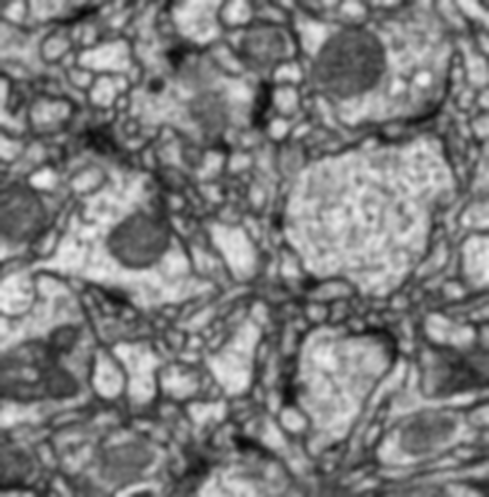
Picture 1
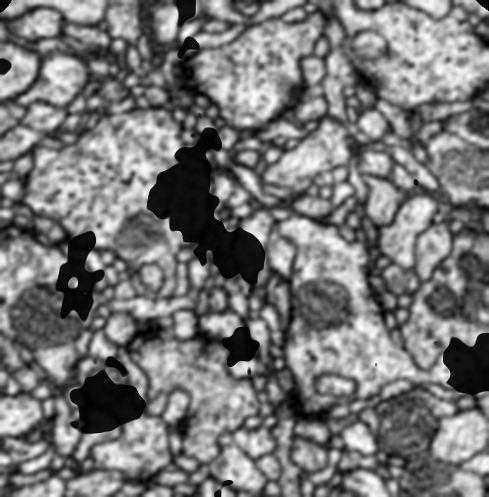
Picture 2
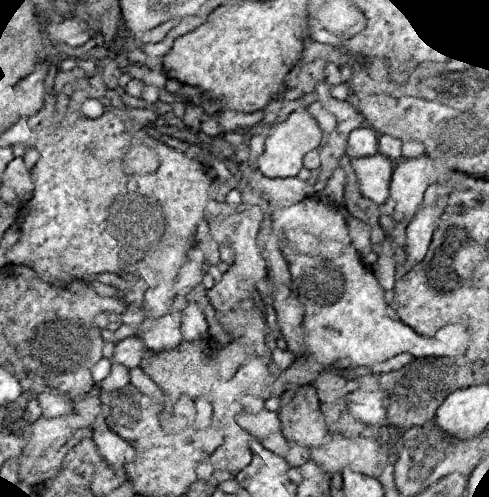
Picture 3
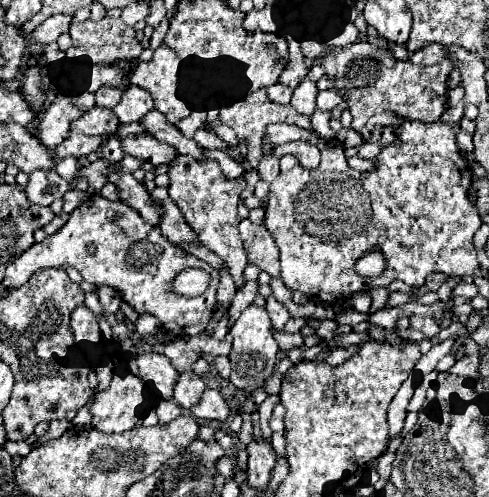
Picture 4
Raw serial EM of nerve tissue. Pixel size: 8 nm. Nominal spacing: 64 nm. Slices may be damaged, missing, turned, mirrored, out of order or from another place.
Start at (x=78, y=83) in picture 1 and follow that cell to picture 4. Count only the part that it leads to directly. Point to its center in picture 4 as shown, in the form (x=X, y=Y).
(x=107, y=97)

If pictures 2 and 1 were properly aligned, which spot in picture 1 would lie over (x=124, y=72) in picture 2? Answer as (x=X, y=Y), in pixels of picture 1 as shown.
(x=438, y=303)

